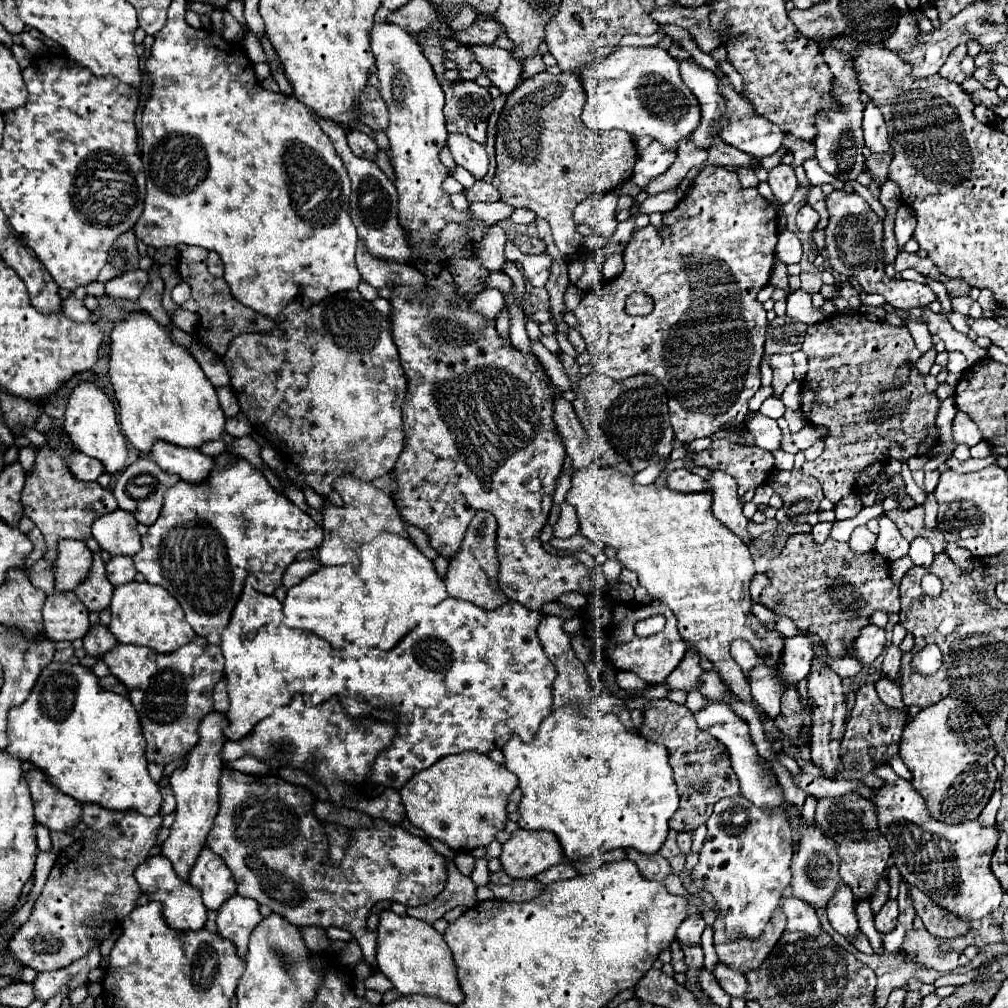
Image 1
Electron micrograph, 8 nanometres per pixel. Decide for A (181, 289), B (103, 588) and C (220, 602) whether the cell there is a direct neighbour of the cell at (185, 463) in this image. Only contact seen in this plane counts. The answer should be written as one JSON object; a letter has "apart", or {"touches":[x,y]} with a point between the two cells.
{"A":"apart","B":"apart","C":{"touches":[199,484]}}

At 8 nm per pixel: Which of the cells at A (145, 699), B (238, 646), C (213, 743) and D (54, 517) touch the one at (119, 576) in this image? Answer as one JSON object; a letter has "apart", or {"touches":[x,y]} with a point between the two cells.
{"A":"apart","B":"apart","C":"apart","D":"apart"}

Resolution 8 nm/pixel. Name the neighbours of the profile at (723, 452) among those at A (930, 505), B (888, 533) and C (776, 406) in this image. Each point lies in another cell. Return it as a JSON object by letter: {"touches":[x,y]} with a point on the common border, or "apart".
{"A":"apart","B":"apart","C":"apart"}

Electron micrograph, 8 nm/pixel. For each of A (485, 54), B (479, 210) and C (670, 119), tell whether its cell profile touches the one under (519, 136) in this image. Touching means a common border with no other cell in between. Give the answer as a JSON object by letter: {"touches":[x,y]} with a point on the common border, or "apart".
{"A":{"touches":[515,87]},"B":{"touches":[508,204]},"C":{"touches":[582,105]}}

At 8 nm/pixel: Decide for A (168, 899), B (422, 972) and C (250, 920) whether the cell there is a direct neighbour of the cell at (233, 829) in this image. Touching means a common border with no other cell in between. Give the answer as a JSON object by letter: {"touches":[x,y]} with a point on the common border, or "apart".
{"A":"apart","B":{"touches":[376,951]},"C":{"touches":[249,898]}}

